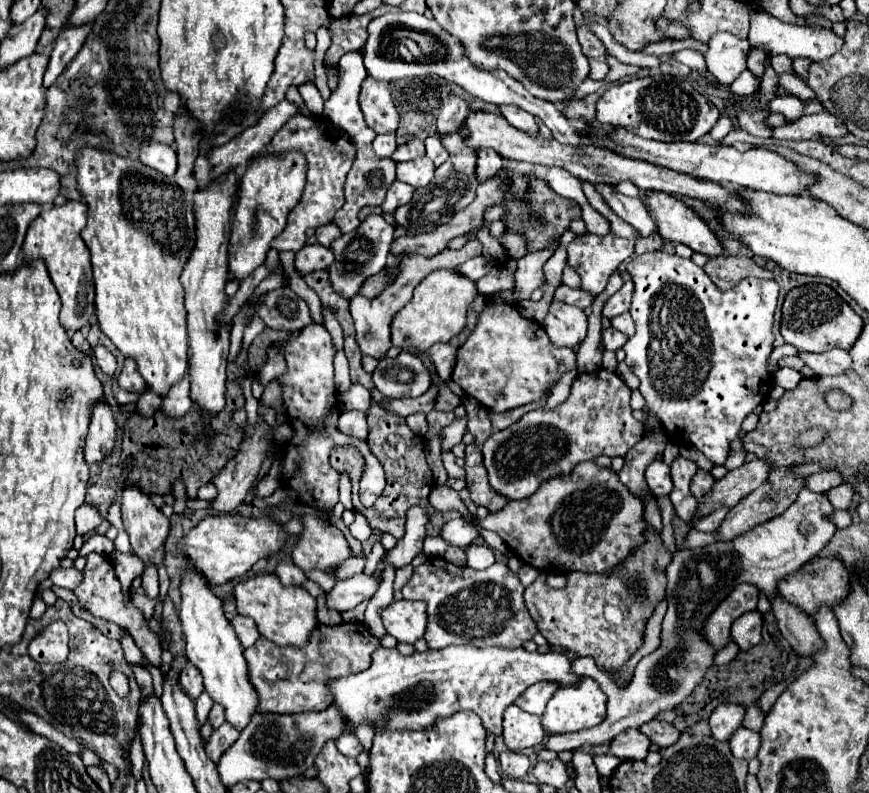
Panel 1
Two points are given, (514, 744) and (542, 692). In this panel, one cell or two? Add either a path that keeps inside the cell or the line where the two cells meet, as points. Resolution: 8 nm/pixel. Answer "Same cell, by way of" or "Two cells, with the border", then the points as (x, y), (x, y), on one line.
Two cells, with the border (515, 704), (516, 706), (518, 706), (518, 708), (521, 708), (525, 713), (541, 717)

